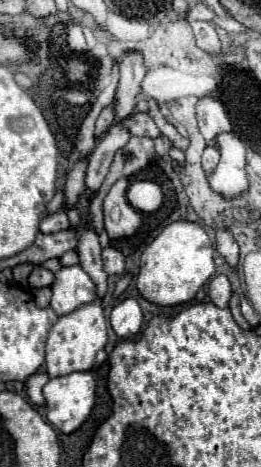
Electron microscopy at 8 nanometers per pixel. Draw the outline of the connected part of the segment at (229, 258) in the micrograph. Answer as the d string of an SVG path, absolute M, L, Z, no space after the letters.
M216 229L216 251L226 259L226 263L236 269L238 267L238 255L240 247L234 241L234 235L228 229Z

